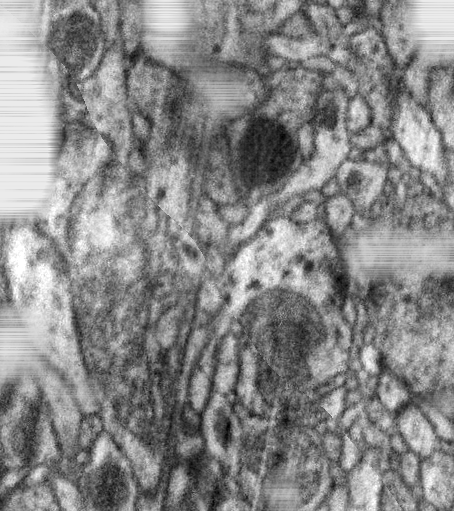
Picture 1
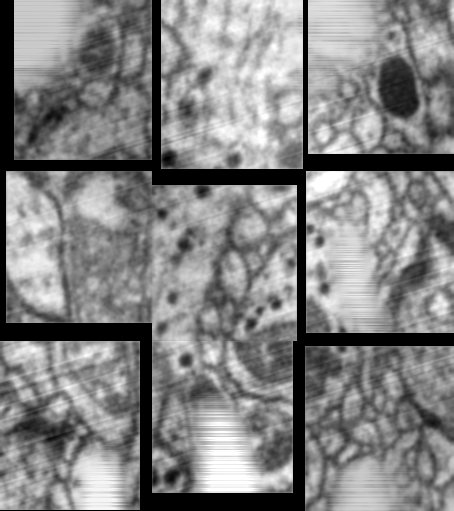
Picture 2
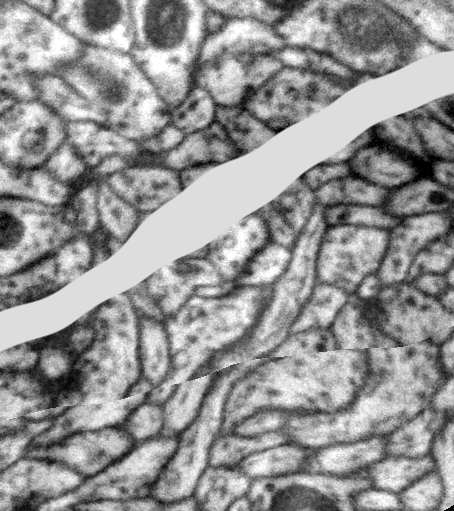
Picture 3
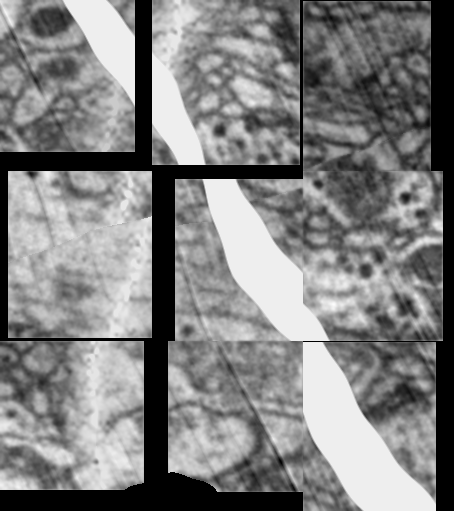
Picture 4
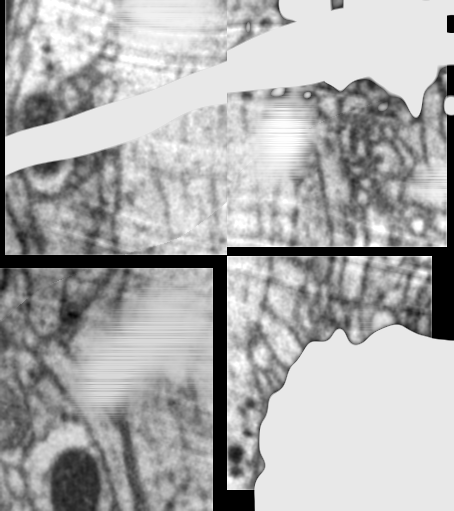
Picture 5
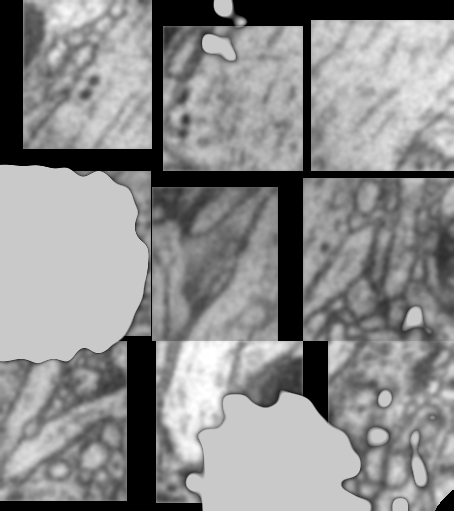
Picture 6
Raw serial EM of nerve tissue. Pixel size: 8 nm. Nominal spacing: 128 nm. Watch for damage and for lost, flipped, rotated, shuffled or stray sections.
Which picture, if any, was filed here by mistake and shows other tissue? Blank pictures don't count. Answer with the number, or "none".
3

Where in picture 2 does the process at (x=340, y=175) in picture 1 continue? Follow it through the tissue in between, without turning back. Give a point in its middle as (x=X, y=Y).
(x=380, y=196)

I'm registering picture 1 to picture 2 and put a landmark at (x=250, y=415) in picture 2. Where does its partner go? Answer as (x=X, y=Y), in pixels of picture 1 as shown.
(x=271, y=447)

